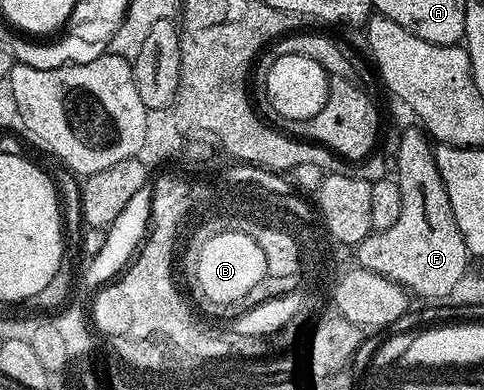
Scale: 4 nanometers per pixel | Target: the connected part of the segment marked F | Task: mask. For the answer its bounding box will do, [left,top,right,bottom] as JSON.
[357,126,468,301]

